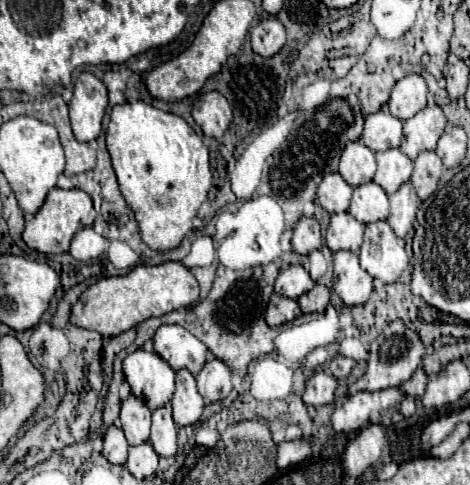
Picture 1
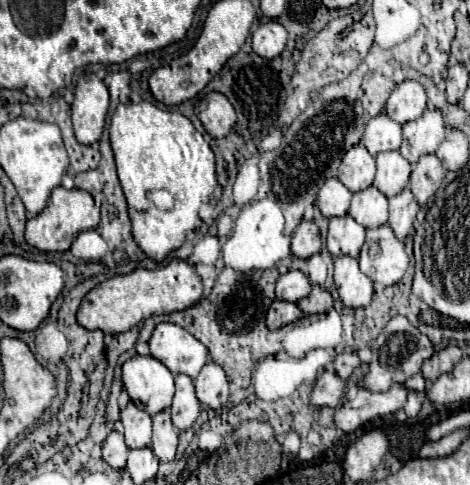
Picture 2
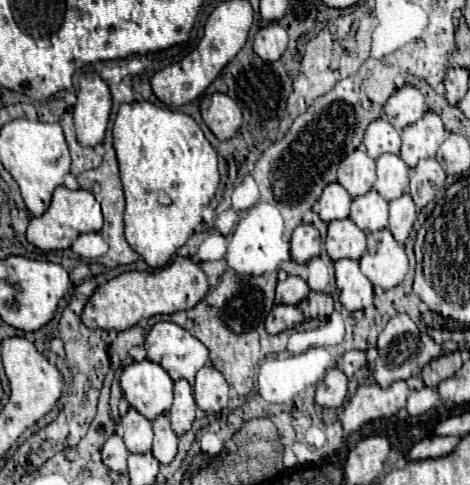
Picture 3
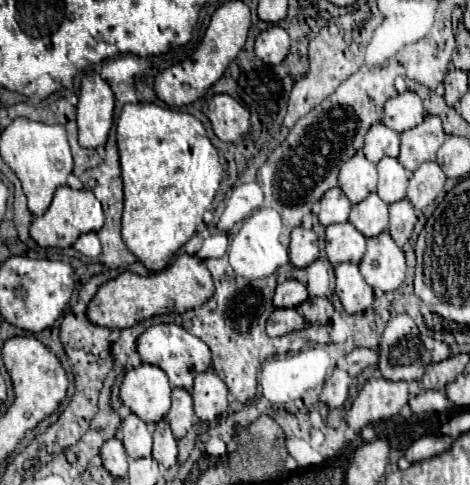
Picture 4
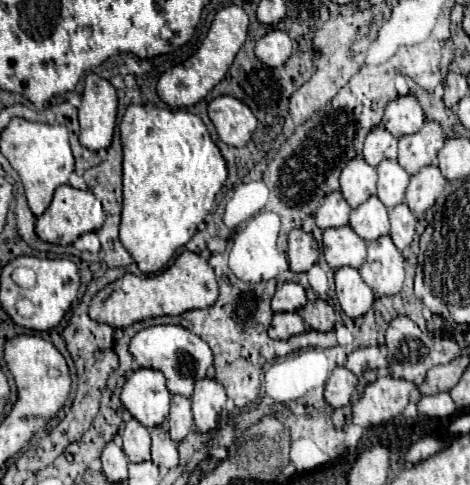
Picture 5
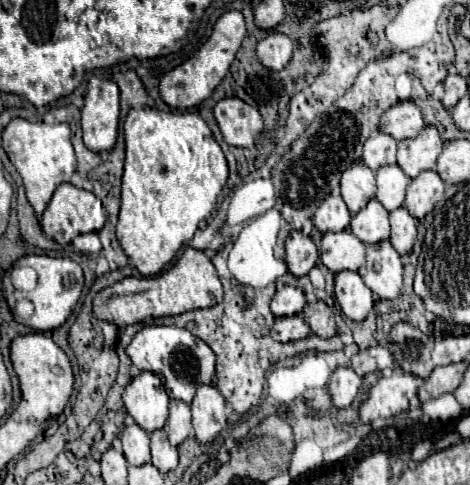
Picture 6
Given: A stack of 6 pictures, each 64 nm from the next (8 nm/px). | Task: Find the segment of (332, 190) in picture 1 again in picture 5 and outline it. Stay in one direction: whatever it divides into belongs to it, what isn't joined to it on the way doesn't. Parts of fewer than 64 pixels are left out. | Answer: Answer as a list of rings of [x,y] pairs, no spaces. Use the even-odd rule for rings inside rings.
[[[330,192],[326,198],[324,198],[324,202],[322,202],[322,206],[318,208],[318,212],[314,214],[314,218],[316,218],[316,224],[322,228],[322,230],[326,230],[326,228],[336,228],[336,226],[344,226],[344,224],[348,224],[348,216],[350,216],[350,206],[348,206],[348,202],[344,200],[344,196],[342,196],[342,192]]]

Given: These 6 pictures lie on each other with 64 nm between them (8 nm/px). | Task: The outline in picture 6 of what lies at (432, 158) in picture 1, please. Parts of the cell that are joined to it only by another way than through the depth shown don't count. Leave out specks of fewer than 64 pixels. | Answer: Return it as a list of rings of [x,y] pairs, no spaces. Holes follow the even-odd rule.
[[[424,170],[416,178],[412,178],[406,190],[404,206],[416,218],[424,218],[428,212],[434,210],[436,202],[444,196],[444,180],[438,176],[436,170]]]

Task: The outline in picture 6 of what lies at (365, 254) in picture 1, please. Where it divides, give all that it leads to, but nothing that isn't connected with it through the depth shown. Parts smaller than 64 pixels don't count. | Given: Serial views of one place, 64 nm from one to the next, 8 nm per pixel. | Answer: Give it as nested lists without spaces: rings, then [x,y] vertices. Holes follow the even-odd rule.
[[[390,240],[366,246],[366,266],[362,272],[364,284],[378,296],[394,300],[402,288],[402,258],[392,248]]]

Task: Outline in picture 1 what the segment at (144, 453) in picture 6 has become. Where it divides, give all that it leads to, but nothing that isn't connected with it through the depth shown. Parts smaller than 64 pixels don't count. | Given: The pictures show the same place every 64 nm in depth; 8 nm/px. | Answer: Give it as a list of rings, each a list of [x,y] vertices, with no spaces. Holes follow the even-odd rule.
[[[130,394],[122,402],[120,422],[122,422],[122,430],[126,434],[128,444],[136,446],[136,444],[142,444],[148,440],[148,436],[150,436],[150,414],[152,414],[152,410],[148,408],[148,404],[144,404],[144,400],[136,398],[134,394]]]

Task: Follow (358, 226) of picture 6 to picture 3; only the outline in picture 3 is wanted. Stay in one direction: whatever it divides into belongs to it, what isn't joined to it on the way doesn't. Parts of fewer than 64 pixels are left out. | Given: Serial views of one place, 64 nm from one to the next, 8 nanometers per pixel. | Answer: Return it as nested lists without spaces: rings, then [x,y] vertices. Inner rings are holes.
[[[372,188],[352,200],[350,218],[364,232],[376,232],[388,226],[388,202]]]

